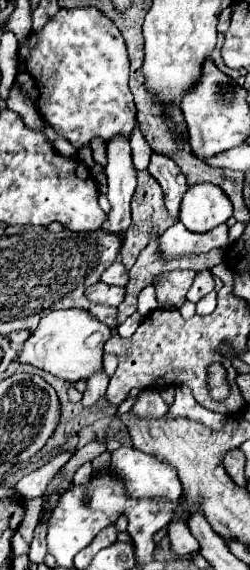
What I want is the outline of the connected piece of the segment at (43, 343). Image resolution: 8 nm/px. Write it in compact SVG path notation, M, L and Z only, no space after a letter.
M87 309L51 311L42 317L37 329L31 331L29 339L23 343L23 349L17 355L17 361L45 369L64 381L74 383L79 379L87 379L91 371L99 371L99 367L103 367L103 345L109 337L111 329L97 321Z

